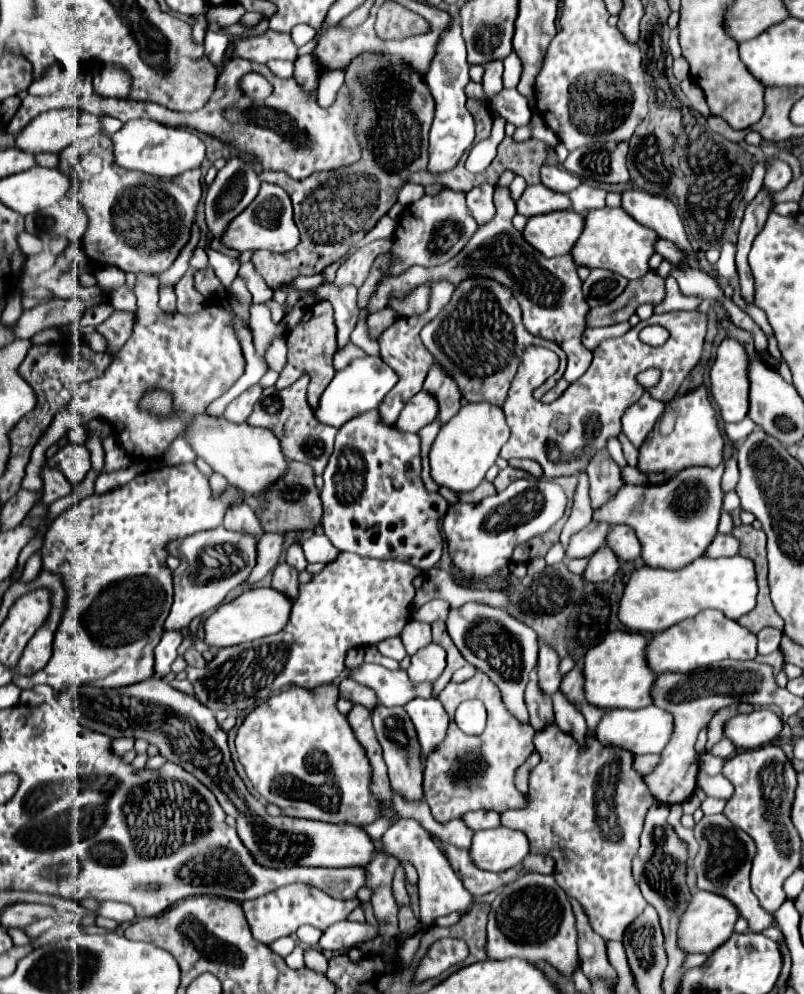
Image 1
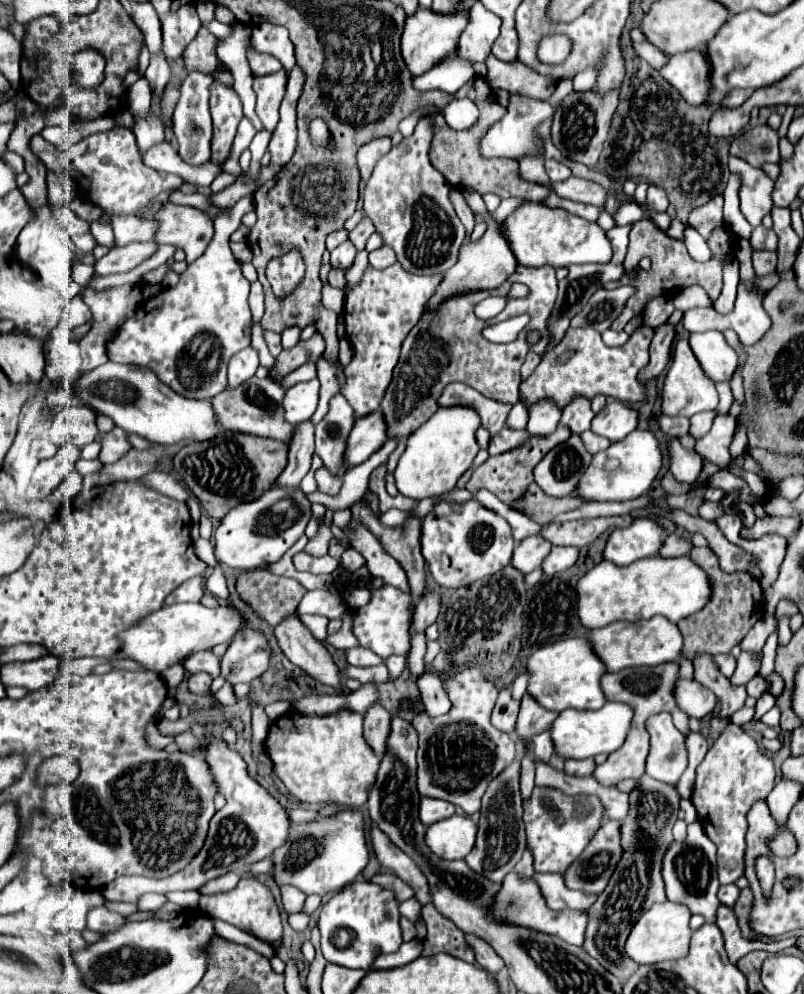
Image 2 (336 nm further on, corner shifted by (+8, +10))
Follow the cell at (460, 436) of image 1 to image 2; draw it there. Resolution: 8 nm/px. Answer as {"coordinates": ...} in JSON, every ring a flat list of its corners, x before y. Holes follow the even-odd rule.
{"coordinates":[[470,406,438,408,432,418,414,430,406,440,406,450,394,472,400,494,412,500,422,500,450,492,458,478,472,466,480,450,476,440,476,430,480,426,480,416]]}

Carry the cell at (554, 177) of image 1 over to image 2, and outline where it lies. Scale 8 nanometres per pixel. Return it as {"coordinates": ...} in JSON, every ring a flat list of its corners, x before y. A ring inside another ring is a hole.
{"coordinates":[[546,160,546,172,548,172,548,176,550,176,552,182,566,180,572,174,568,166,564,166,562,162,556,162,556,160]]}

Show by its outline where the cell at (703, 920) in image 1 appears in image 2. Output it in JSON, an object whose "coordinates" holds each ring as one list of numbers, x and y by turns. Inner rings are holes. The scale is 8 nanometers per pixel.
{"coordinates":[[664,902,654,904,648,912,640,916,634,924,628,940,626,940,626,954,640,964,656,964,664,960,678,960,688,954,690,944,690,910,688,906,680,906,680,902]]}

